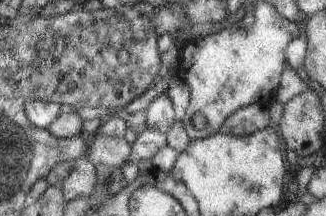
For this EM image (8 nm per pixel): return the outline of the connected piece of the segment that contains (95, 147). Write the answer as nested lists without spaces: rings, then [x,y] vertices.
[[[95,133],[94,138],[87,145],[85,156],[87,161],[95,167],[97,165],[119,167],[127,161],[129,149],[131,149],[131,144],[124,138],[105,137],[105,135]]]

